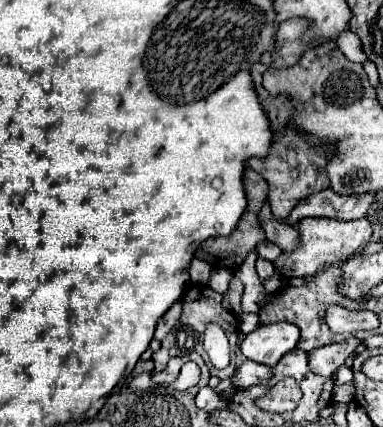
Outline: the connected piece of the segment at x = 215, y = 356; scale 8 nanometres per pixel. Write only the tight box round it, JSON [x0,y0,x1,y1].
[203,323,229,369]

